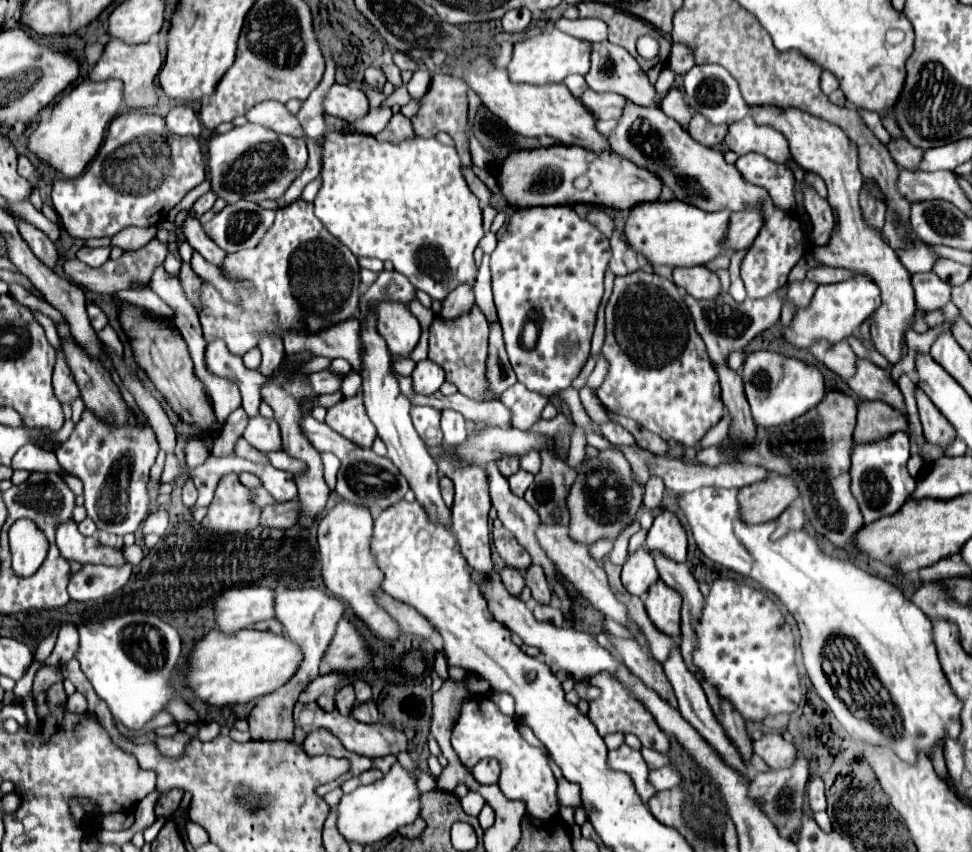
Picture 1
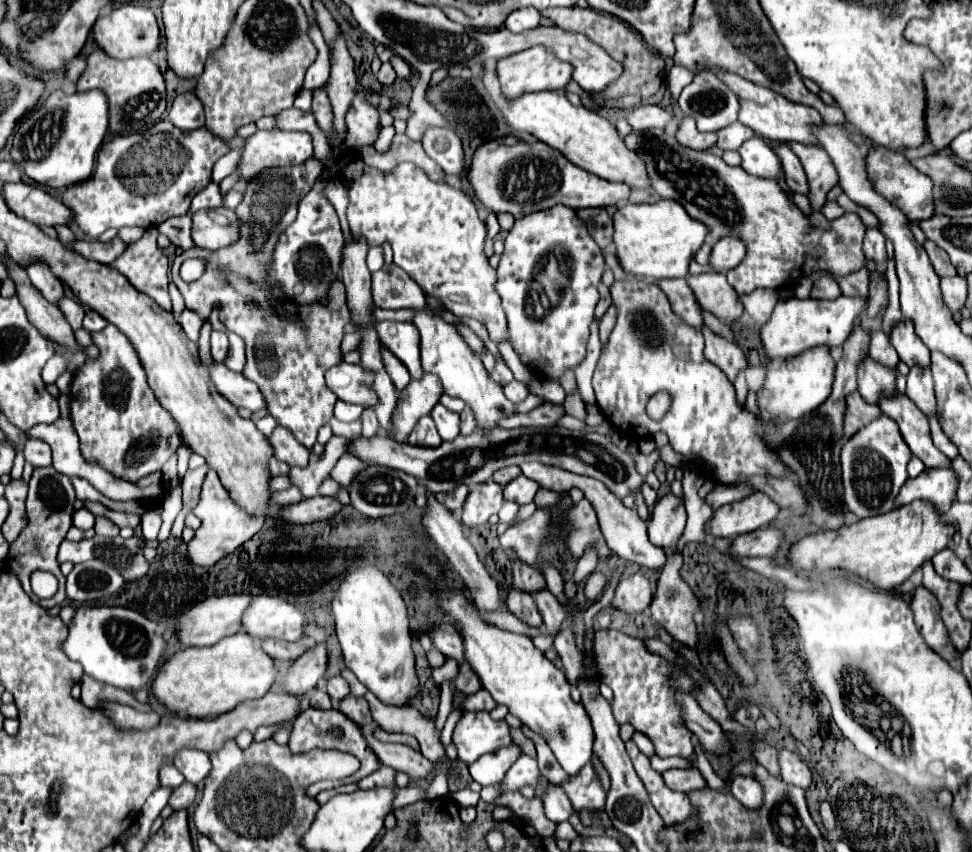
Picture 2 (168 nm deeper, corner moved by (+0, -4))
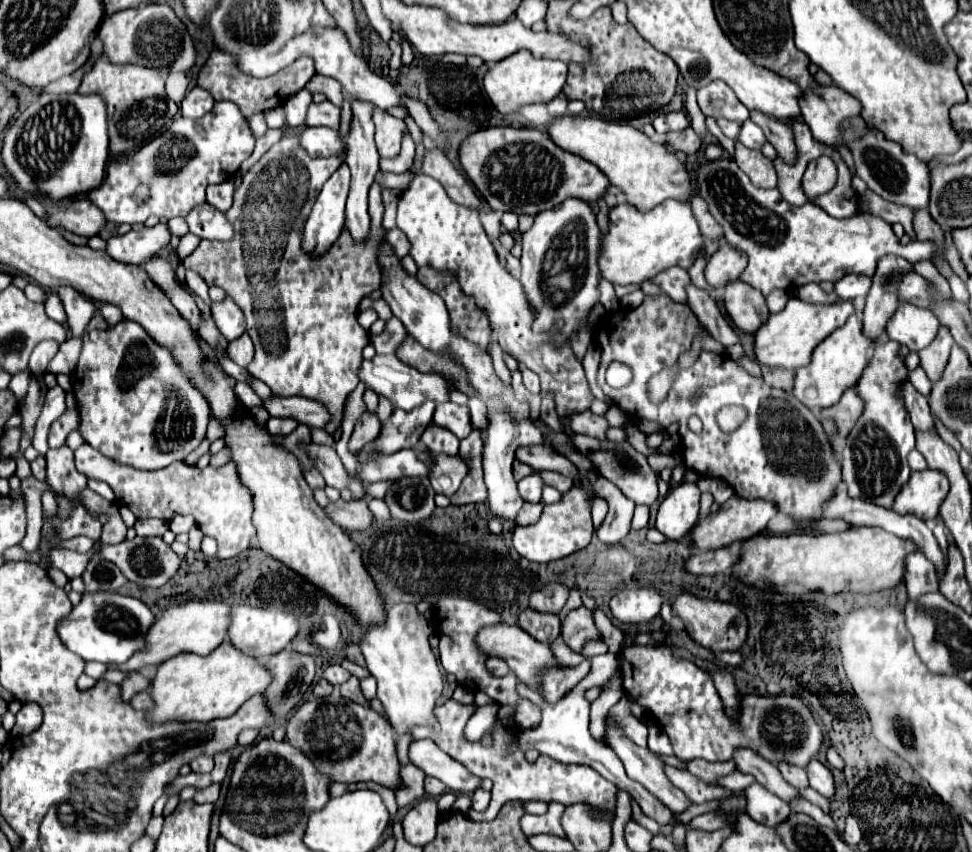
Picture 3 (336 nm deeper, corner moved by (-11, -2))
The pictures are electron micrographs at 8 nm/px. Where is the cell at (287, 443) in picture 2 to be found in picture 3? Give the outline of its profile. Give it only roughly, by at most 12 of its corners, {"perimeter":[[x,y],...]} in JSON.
{"perimeter":[[307,447],[329,487],[365,499],[365,485],[349,475],[335,449]]}

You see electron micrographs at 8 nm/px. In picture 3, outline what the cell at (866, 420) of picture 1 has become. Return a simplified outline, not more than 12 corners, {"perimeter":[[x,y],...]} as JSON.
{"perimeter":[[855,389],[843,393],[839,403],[821,409],[841,437],[853,429],[863,401]]}

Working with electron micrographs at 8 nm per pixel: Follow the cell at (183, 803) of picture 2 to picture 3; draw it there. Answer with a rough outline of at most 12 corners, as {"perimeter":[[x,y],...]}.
{"perimeter":[[221,783],[199,789],[195,803],[215,803]]}

